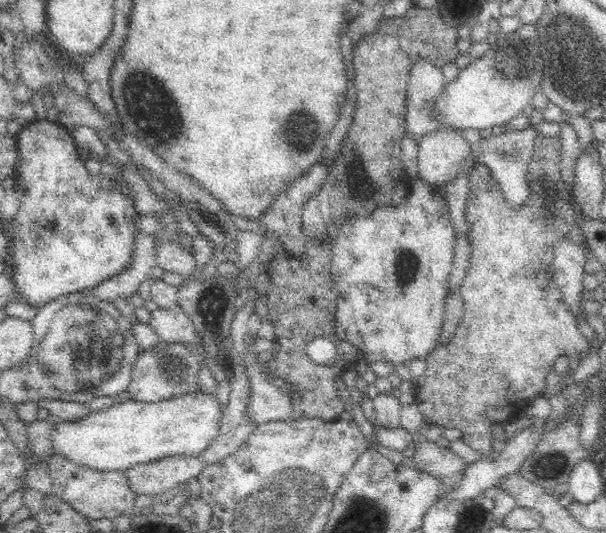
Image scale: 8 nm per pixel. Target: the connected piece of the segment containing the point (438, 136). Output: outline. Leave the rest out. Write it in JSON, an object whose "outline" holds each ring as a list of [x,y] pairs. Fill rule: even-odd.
{"outline":[[[449,127],[422,137],[417,147],[418,178],[429,188],[455,180],[470,155],[470,148],[462,132],[451,131]]]}

